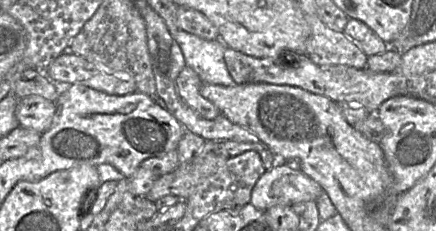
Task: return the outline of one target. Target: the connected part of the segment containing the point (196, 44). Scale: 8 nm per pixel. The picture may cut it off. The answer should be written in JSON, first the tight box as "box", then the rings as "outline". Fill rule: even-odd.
{"box":[173,30,232,86],"outline":[[[179,30],[173,39],[182,50],[185,65],[193,69],[203,83],[232,86],[232,79],[225,60],[227,47],[221,40],[206,40]]]}

